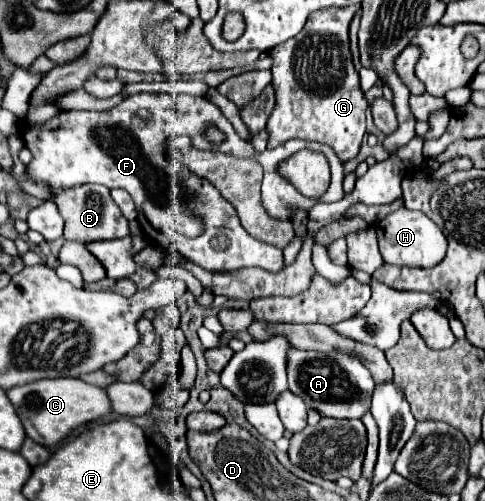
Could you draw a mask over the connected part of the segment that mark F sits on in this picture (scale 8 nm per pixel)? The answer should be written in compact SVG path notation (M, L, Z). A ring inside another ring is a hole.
M130 94L124 96L122 104L114 106L106 112L58 112L58 116L50 118L46 124L38 124L38 128L26 124L22 132L24 146L32 152L34 160L28 164L28 176L36 182L48 182L54 190L72 188L80 184L102 184L106 188L122 188L126 190L138 210L138 224L148 240L152 240L152 230L162 234L178 252L182 252L188 260L200 264L202 268L222 272L236 270L246 266L258 266L268 272L280 272L284 266L276 266L276 250L270 250L268 244L254 240L240 224L236 210L228 204L226 198L220 196L210 182L198 178L182 164L172 164L166 152L166 140L174 136L174 132L182 132L190 136L192 144L200 150L220 150L232 154L236 158L254 158L264 166L264 182L262 182L262 202L268 204L268 212L272 216L290 216L288 208L312 208L306 196L302 196L288 180L278 172L278 164L284 162L284 156L294 156L298 150L312 150L326 156L332 172L330 188L324 192L320 202L338 202L344 198L342 180L344 168L332 148L324 144L314 144L306 140L288 140L276 150L266 150L266 154L256 154L252 144L242 140L232 128L230 120L220 112L216 104L212 104L204 96L186 96L186 94ZM216 126L224 134L224 142L212 146L204 136L204 128ZM180 212L200 214L206 222L206 232L198 238L186 238L172 228L172 218Z

